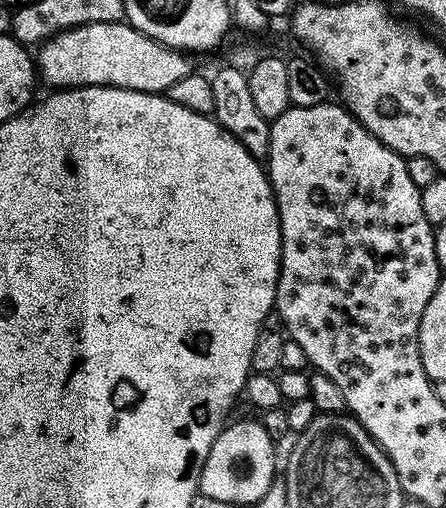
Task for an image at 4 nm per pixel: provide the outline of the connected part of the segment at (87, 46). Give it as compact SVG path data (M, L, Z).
M124 21L90 23L73 29L61 29L58 35L43 42L38 52L35 54L34 64L38 70L39 80L43 84L45 81L46 84L52 85L48 87L55 87L57 90L78 89L85 85L109 85L111 89L133 89L139 93L164 95L170 87L174 87L174 83L178 83L178 79L186 79L186 75L194 72L191 56L150 39L142 31L138 31Z

